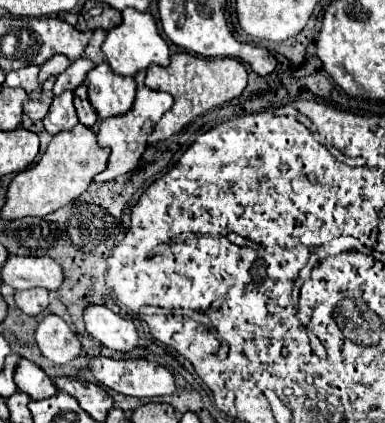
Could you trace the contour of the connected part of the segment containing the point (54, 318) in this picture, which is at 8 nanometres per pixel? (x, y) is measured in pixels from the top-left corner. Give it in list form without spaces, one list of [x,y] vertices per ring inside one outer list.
[[[44,315],[34,331],[34,339],[42,355],[56,365],[64,365],[82,353],[76,333],[58,315]]]

